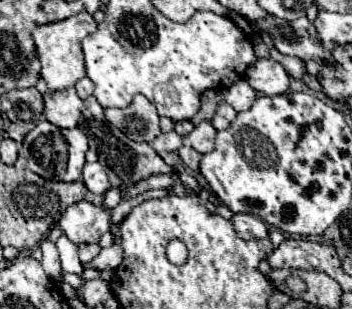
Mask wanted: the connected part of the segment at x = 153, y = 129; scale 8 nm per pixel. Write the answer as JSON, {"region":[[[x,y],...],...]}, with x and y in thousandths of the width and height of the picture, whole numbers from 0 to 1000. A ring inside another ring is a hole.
{"region":[[[386,307],[358,353],[301,353],[295,372],[324,411],[364,430],[381,456],[432,463],[455,430],[449,359],[409,307]]]}

